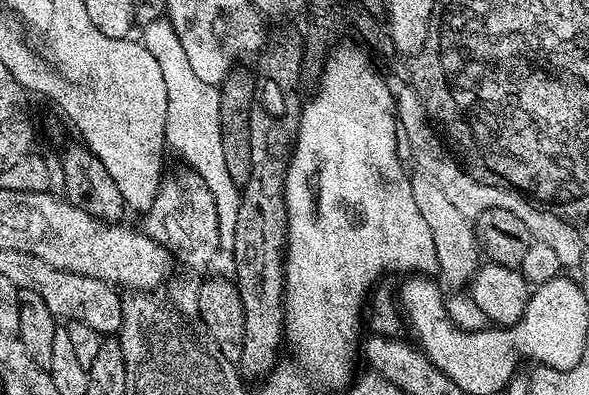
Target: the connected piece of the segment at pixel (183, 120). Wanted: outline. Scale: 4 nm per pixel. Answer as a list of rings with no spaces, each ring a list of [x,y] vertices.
[[[168,17],[156,18],[140,33],[141,45],[151,52],[151,56],[155,56],[163,72],[163,81],[167,84],[166,147],[170,151],[174,150],[211,192],[217,205],[219,247],[231,248],[235,244],[235,216],[239,216],[241,190],[233,183],[231,176],[227,176],[227,164],[223,161],[223,140],[219,128],[220,89],[203,84],[203,80],[195,76],[187,60],[187,52],[183,52],[183,44],[179,44],[179,36],[175,36],[175,28],[169,23]]]

